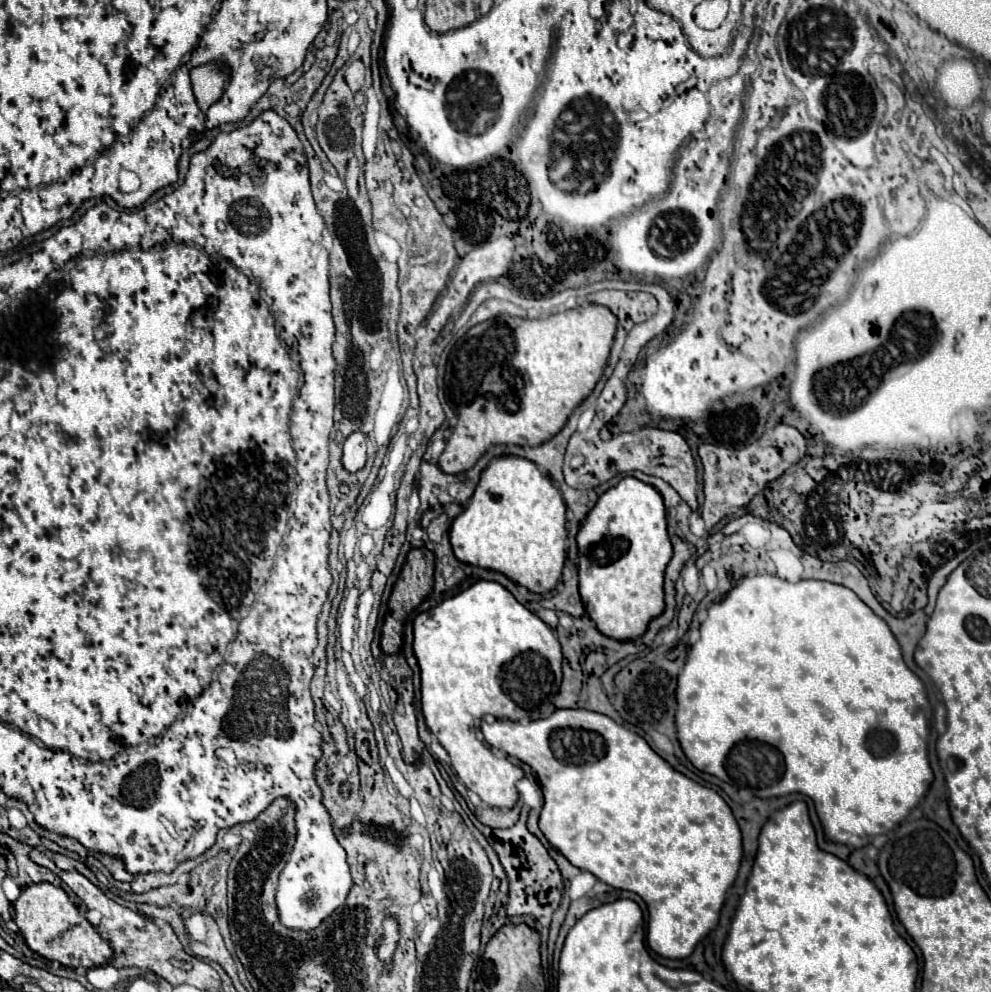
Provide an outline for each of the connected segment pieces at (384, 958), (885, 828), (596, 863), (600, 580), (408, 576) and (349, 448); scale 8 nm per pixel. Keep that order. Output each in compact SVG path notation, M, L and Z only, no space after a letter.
M387 914L387 918L383 920L383 936L377 946L377 956L387 972L391 972L391 960L397 950L397 942L399 942L399 922L395 914Z
M757 574L743 578L735 588L731 588L721 602L715 602L709 608L707 620L699 628L701 638L691 646L685 666L677 678L677 740L689 758L689 762L707 774L721 778L727 784L737 788L747 788L753 796L771 798L777 794L799 792L813 800L817 816L823 824L825 838L831 842L841 842L853 848L863 848L871 844L871 836L889 832L895 824L906 819L909 810L919 802L919 798L929 790L933 782L933 772L927 760L927 718L925 706L927 696L923 692L921 680L905 666L901 648L891 634L889 626L875 616L867 604L859 600L859 596L845 586L835 586L833 582L821 580L799 580L791 584L771 574Z
M555 710L549 718L541 718L539 720L524 719L521 722L511 722L511 720L495 720L491 724L483 722L481 724L481 732L485 736L485 742L491 748L503 750L505 754L525 762L531 766L531 770L535 772L541 790L543 790L543 810L539 816L539 828L545 834L545 838L549 840L549 844L559 850L573 866L591 872L593 876L597 876L601 882L607 882L609 886L615 886L619 890L631 890L635 894L639 894L649 910L649 922L647 922L647 944L649 948L663 956L663 958L687 958L697 942L707 936L719 920L719 910L725 902L725 892L727 888L735 882L739 864L741 864L741 832L739 826L731 814L731 808L727 806L727 802L711 788L705 788L693 780L689 780L687 776L679 774L677 770L673 770L659 754L655 754L649 744L635 732L619 726L617 722L613 722L609 716L591 712L591 710Z
M625 476L617 486L599 496L577 534L579 546L579 594L589 618L597 624L597 630L615 640L637 638L647 630L647 624L663 612L663 574L671 560L673 548L667 538L667 518L661 494L633 478Z
M413 548L407 554L403 570L389 598L389 610L395 618L403 620L433 588L433 566L435 556L427 548Z
M353 432L343 444L343 468L347 472L357 472L367 460L367 436L363 432Z

